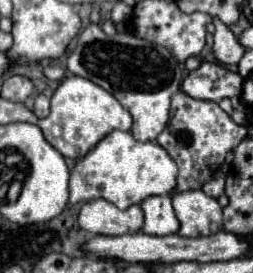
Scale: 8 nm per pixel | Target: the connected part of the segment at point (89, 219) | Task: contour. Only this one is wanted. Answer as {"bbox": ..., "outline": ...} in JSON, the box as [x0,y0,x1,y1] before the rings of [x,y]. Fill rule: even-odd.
{"bbox":[79,199,143,235],"outline":[[[93,199],[79,211],[79,227],[93,235],[125,235],[137,233],[143,227],[143,209],[131,205],[121,211],[105,199]]]}

